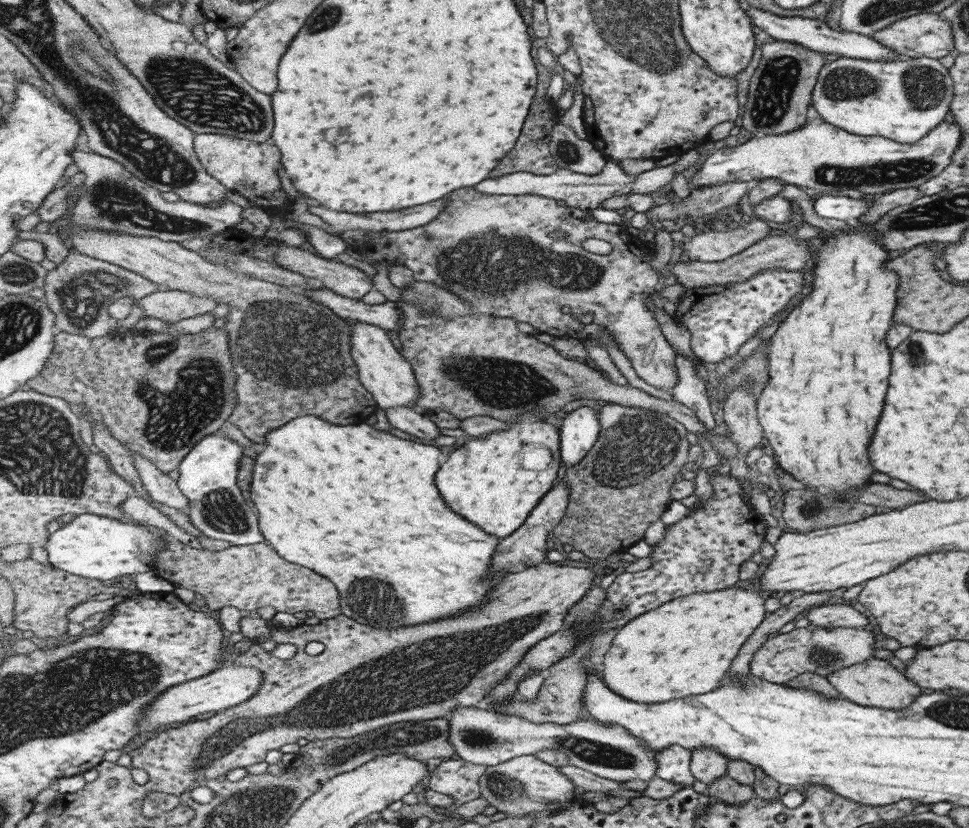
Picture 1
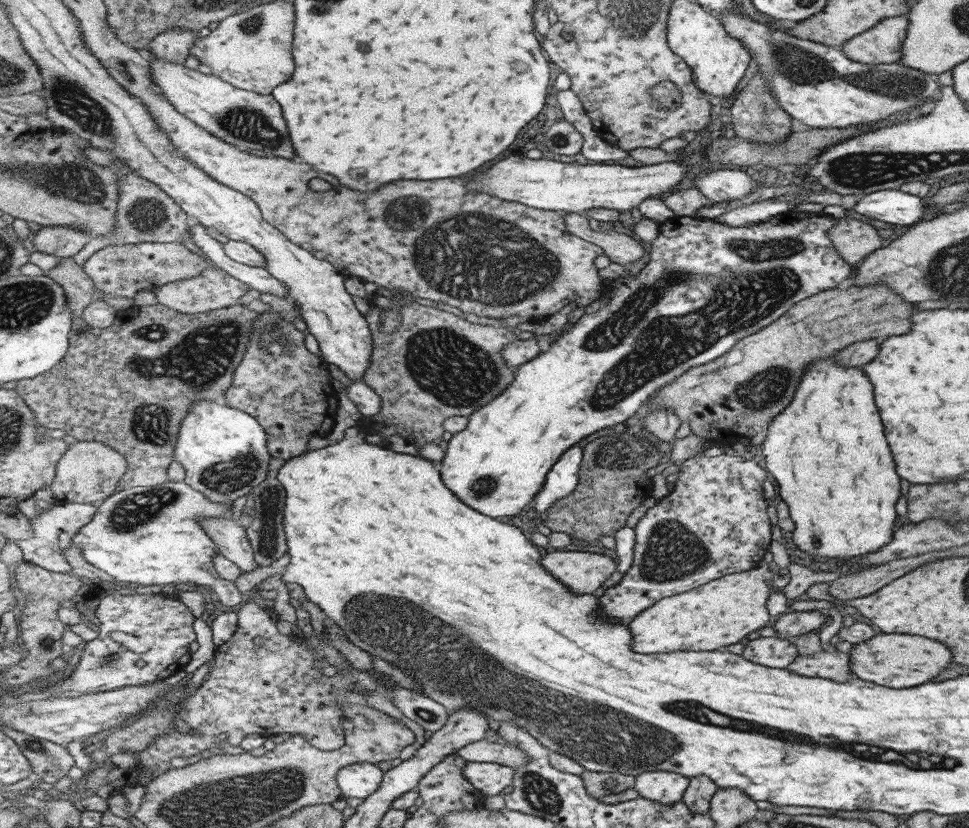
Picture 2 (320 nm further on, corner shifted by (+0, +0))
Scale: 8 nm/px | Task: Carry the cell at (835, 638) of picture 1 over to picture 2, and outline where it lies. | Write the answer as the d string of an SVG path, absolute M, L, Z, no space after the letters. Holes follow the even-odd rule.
M759 636L748 641L740 656L764 667L785 669L798 655L795 645L789 639Z

